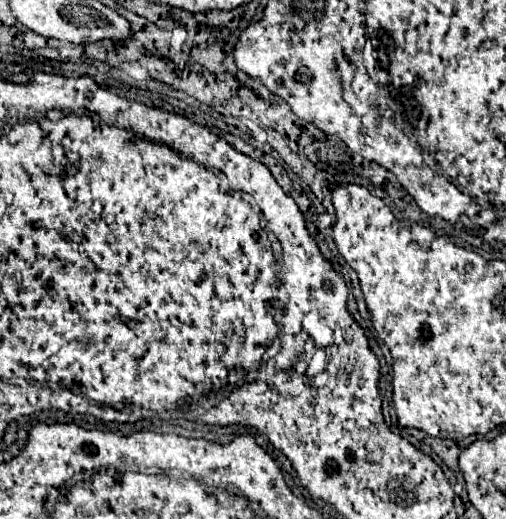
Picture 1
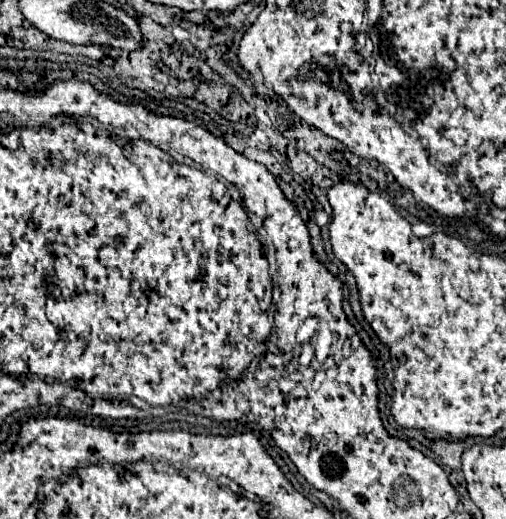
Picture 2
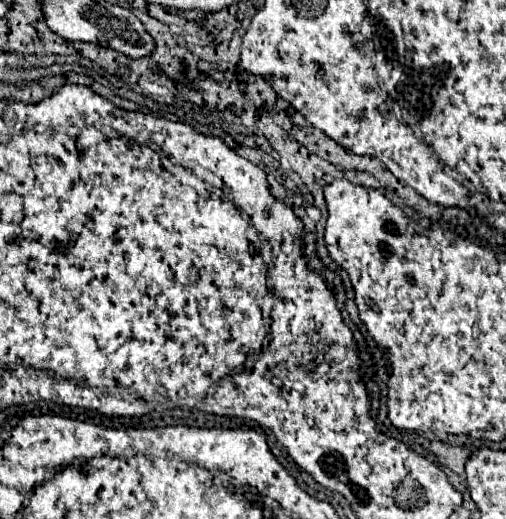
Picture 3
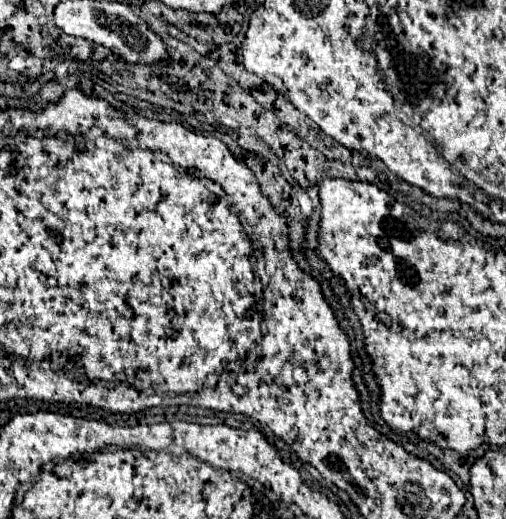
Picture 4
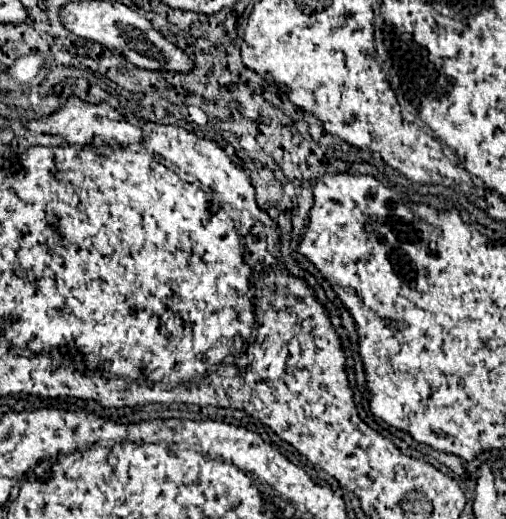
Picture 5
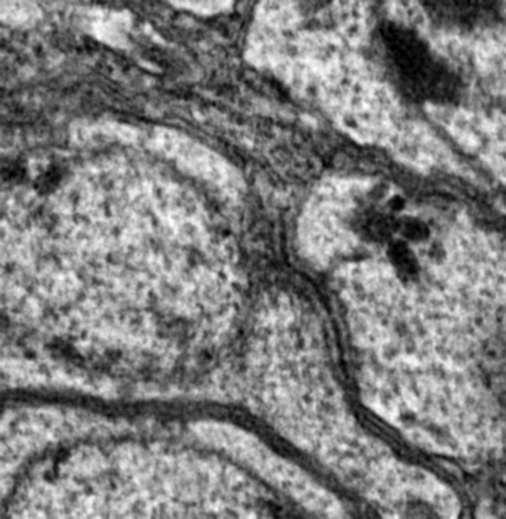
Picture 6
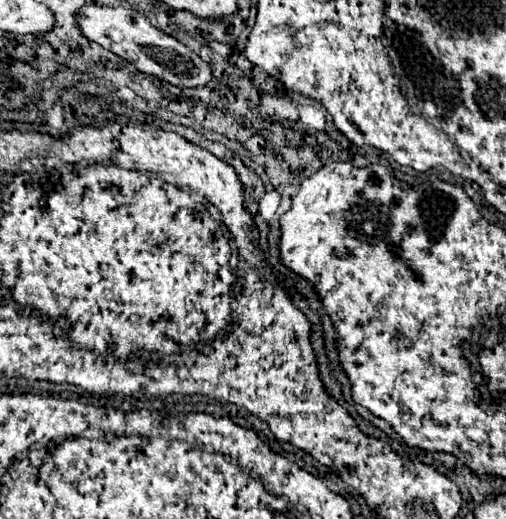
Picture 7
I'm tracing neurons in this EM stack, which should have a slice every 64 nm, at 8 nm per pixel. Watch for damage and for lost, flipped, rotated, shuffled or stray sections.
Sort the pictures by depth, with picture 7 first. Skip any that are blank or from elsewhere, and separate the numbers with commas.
7, 6, 5, 4, 3, 2, 1

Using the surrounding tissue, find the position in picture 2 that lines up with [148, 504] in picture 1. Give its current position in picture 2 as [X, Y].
[148, 504]

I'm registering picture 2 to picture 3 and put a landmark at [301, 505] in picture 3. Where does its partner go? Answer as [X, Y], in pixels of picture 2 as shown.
[301, 505]

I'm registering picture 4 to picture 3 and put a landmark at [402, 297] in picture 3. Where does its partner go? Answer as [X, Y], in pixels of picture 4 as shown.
[402, 297]

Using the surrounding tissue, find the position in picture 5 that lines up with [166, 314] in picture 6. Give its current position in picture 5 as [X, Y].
[164, 312]

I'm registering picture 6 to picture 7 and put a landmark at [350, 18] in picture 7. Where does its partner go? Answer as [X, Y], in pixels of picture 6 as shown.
[343, 19]

